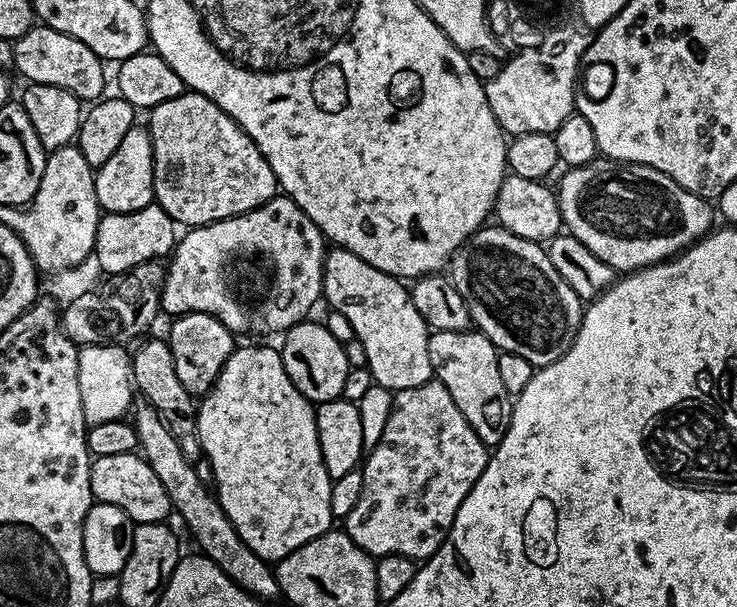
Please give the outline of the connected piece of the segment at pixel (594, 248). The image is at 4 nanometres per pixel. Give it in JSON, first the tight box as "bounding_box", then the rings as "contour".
{"bounding_box":[558,158,714,274],"contour":[[[597,158],[591,160],[586,166],[568,168],[565,173],[565,176],[560,180],[560,188],[558,187],[560,213],[564,219],[563,227],[567,229],[574,238],[578,238],[578,242],[582,242],[582,246],[586,246],[591,252],[598,254],[598,258],[602,258],[602,262],[606,262],[611,268],[615,268],[617,273],[627,274],[629,272],[639,272],[641,268],[648,268],[652,264],[663,264],[671,260],[673,256],[680,255],[685,248],[691,248],[700,237],[707,236],[710,229],[713,227],[712,212],[714,216],[714,208],[713,205],[712,208],[708,205],[711,203],[709,203],[707,199],[695,196],[690,190],[678,186],[678,182],[674,182],[674,178],[670,178],[666,174],[662,174],[650,166],[642,166],[641,164],[621,164],[619,160]]]}

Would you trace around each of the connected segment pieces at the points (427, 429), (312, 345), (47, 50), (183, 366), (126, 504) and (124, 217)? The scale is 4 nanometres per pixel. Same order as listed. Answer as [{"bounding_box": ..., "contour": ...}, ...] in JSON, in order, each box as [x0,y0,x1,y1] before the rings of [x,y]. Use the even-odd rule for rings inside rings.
[{"bounding_box":[343,378,489,562],"contour":[[[433,378],[422,386],[395,393],[386,430],[382,430],[382,438],[378,443],[371,445],[362,464],[364,477],[360,480],[360,493],[343,524],[348,537],[373,558],[409,556],[417,562],[427,560],[448,539],[454,514],[458,514],[462,498],[466,498],[474,482],[478,482],[482,470],[488,465],[489,455],[489,449],[478,438],[470,422],[466,422],[454,398],[450,398],[450,390],[446,390],[439,380]]]},{"bounding_box":[279,323,349,402],"contour":[[[323,323],[295,324],[283,333],[284,348],[279,349],[282,362],[286,366],[286,374],[290,382],[303,396],[313,402],[337,399],[344,391],[349,362],[344,353],[344,344],[340,343]]]},{"bounding_box":[12,26,105,102],"contour":[[[33,26],[30,31],[15,40],[12,49],[15,71],[20,71],[25,76],[25,81],[70,90],[70,94],[74,94],[82,102],[96,102],[105,95],[105,61],[96,56],[94,50],[90,50],[90,46],[78,42],[78,38],[70,34],[62,34],[53,28]]]},{"bounding_box":[166,312,238,398],"contour":[[[191,312],[185,316],[175,317],[171,321],[172,329],[166,333],[170,350],[174,354],[174,370],[182,386],[193,398],[203,398],[216,385],[220,371],[238,347],[237,337],[217,316]]]},{"bounding_box":[90,451,174,524],"contour":[[[139,451],[126,454],[110,454],[107,458],[101,456],[92,460],[90,470],[90,490],[93,501],[110,506],[118,506],[137,524],[163,524],[173,515],[174,509],[166,494],[166,486],[158,479],[158,474],[150,470]]]},{"bounding_box":[94,202,178,274],"contour":[[[153,202],[142,210],[133,212],[110,212],[100,217],[100,225],[96,231],[96,247],[94,260],[100,263],[104,274],[129,272],[134,266],[145,264],[151,260],[167,257],[178,243],[178,225],[175,220]]]}]

